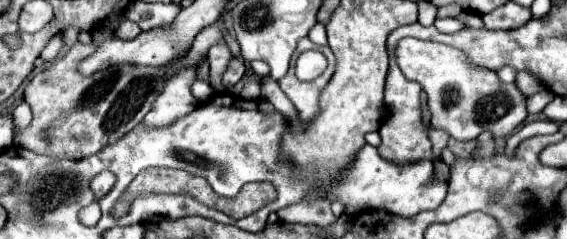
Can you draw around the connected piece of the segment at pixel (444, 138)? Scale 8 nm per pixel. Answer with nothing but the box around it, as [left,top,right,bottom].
[428,128,448,156]

